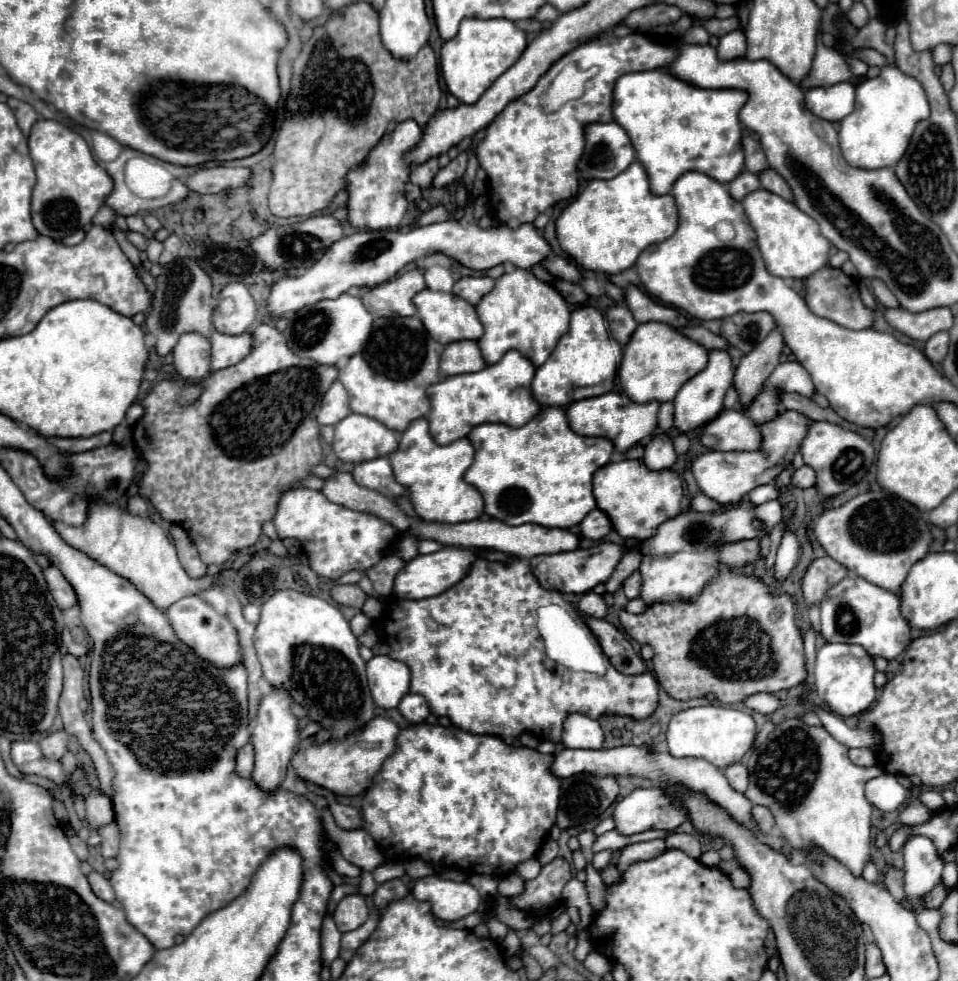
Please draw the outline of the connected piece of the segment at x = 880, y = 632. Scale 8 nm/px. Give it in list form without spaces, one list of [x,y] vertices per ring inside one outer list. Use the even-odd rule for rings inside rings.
[[[844,577],[838,585],[832,585],[826,593],[826,597],[820,603],[822,609],[822,635],[828,643],[856,643],[862,645],[872,657],[884,657],[894,659],[898,657],[908,645],[910,645],[910,625],[900,613],[900,597],[868,583],[862,577]]]

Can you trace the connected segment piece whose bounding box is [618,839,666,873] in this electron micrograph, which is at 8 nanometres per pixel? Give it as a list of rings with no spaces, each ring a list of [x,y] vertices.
[[[652,839],[652,841],[644,841],[644,843],[626,845],[622,849],[622,855],[620,855],[620,861],[618,861],[618,871],[620,873],[626,871],[626,867],[636,863],[636,861],[646,861],[646,859],[658,857],[664,849],[666,849],[664,839]]]

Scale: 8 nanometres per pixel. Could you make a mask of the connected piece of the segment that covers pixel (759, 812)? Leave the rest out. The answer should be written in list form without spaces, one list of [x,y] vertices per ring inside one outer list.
[[[754,805],[754,807],[752,807],[752,817],[754,817],[754,821],[758,823],[758,827],[760,827],[764,833],[774,831],[774,815],[770,813],[770,809],[766,809],[766,807],[762,807],[762,805]]]

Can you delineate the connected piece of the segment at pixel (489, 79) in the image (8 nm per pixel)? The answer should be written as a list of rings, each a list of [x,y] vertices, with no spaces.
[[[464,19],[454,39],[446,41],[440,51],[442,75],[448,91],[462,103],[476,103],[482,93],[510,69],[526,49],[526,33],[510,19]]]

